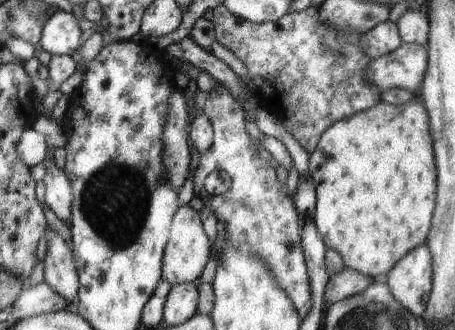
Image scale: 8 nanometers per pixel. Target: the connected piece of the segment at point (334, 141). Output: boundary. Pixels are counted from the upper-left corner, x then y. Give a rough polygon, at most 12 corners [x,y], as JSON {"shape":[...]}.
{"shape":[[380,102],[309,154],[312,219],[386,284],[438,201],[428,113]]}

